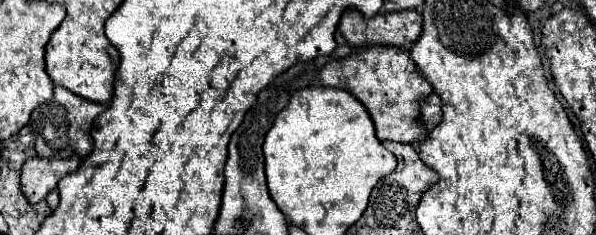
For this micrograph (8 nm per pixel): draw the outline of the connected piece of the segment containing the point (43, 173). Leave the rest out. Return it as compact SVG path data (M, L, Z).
M78 156L70 158L32 158L26 162L26 168L22 168L22 192L30 200L30 204L36 204L46 198L50 190L56 188L58 180L70 172L74 172L80 166Z

